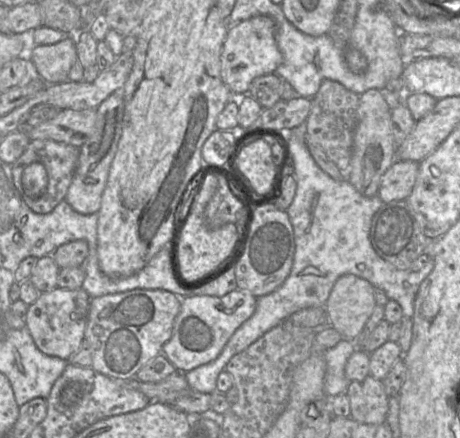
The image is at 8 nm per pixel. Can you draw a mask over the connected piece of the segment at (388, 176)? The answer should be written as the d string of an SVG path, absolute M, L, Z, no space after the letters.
M395 160L381 178L378 196L383 203L406 200L412 193L420 162Z

